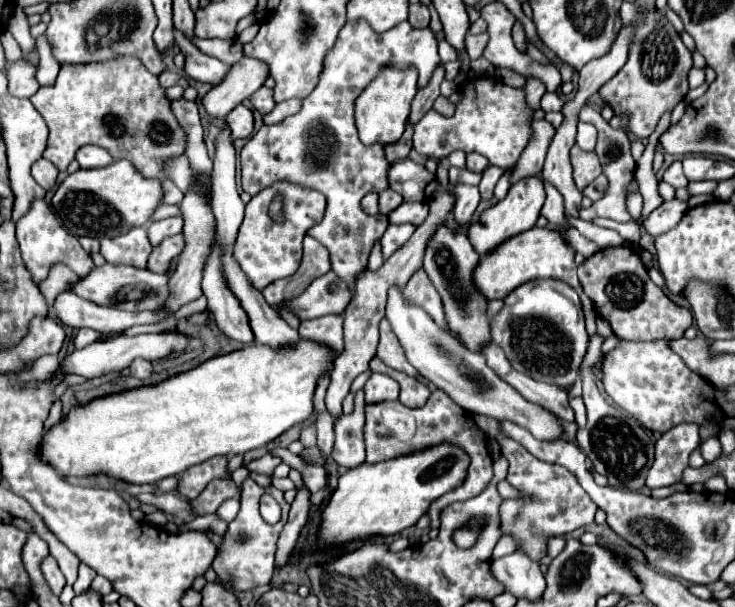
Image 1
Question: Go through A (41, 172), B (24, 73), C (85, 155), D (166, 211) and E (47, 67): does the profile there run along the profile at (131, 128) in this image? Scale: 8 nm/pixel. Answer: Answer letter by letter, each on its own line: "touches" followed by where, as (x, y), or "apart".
A: touches (51, 162)
B: touches (35, 93)
C: touches (97, 146)
D: touches (169, 203)
E: touches (55, 79)

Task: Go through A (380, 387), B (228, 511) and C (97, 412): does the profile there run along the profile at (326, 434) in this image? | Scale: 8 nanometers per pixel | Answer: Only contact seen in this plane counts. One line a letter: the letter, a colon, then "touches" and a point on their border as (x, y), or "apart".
A: apart
B: apart
C: touches (313, 393)

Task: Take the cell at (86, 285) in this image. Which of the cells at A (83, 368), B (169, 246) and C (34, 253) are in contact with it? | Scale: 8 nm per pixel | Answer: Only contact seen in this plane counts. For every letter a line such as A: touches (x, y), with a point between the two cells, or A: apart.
A: apart
B: touches (157, 272)
C: touches (87, 273)

